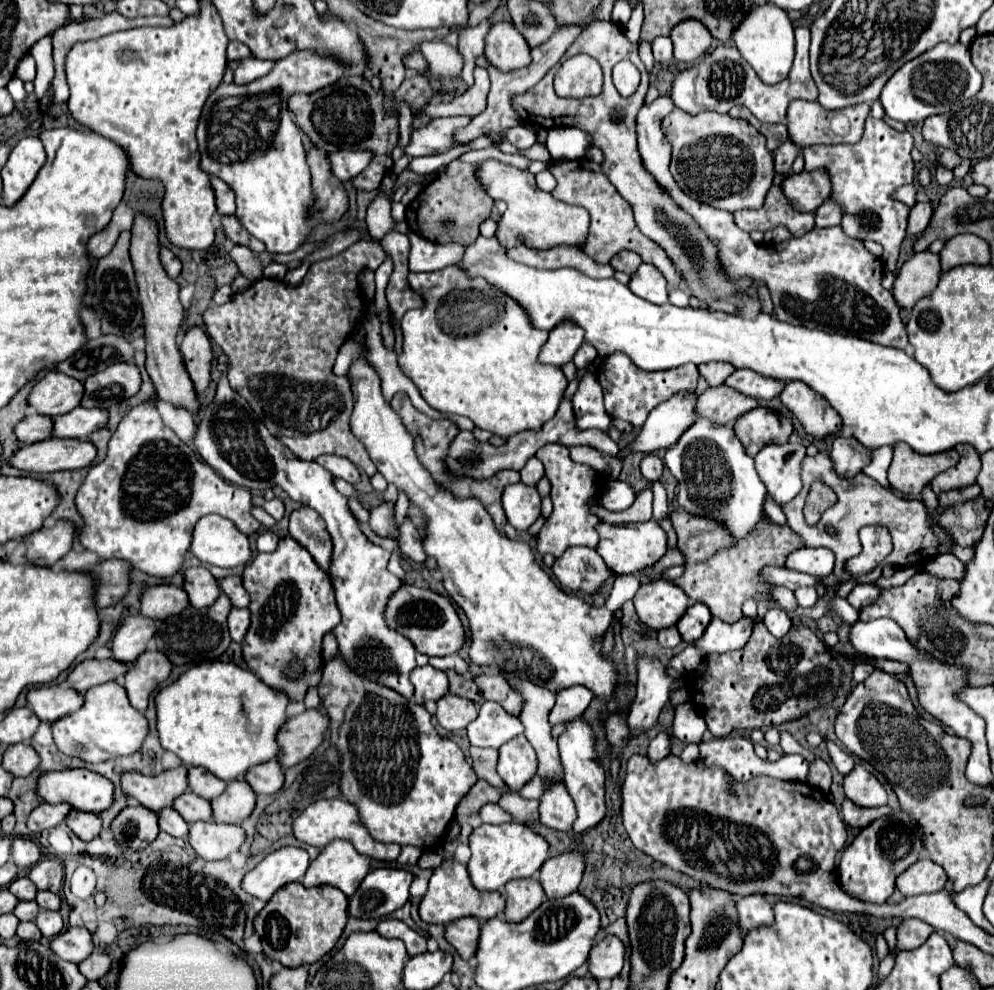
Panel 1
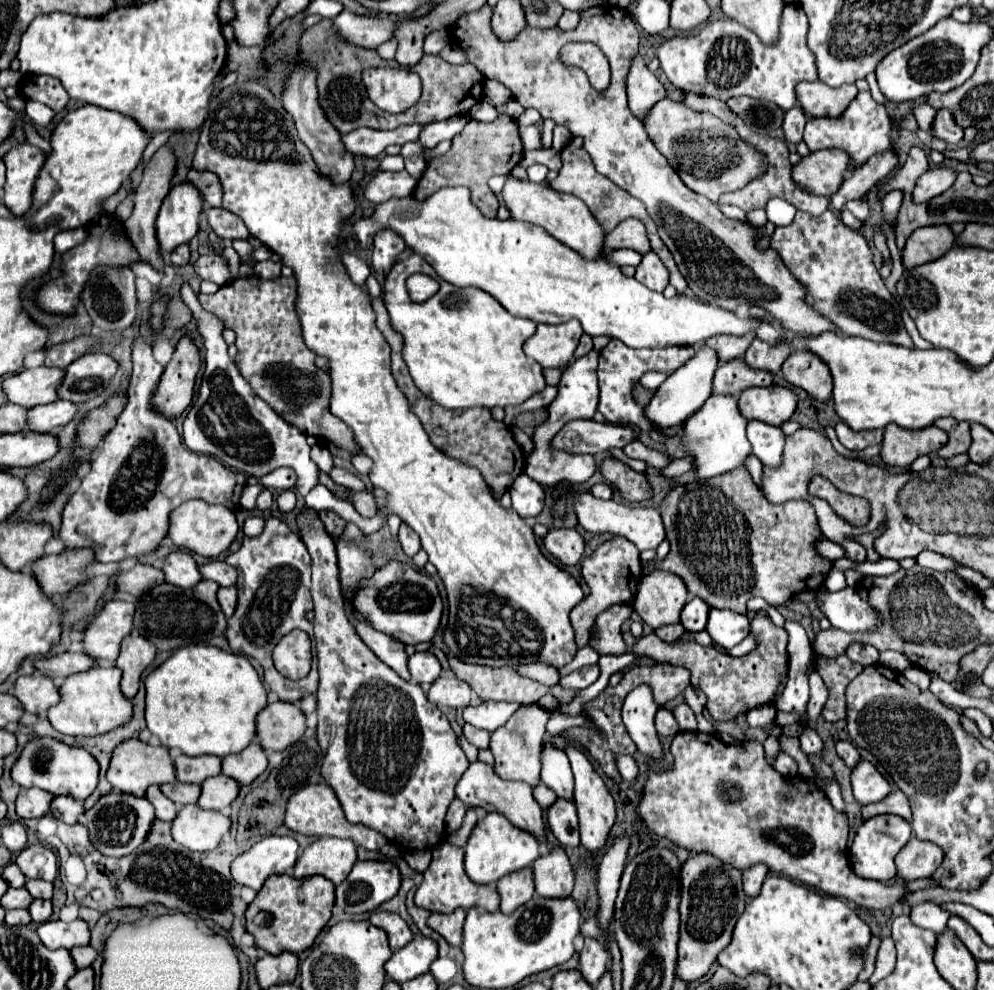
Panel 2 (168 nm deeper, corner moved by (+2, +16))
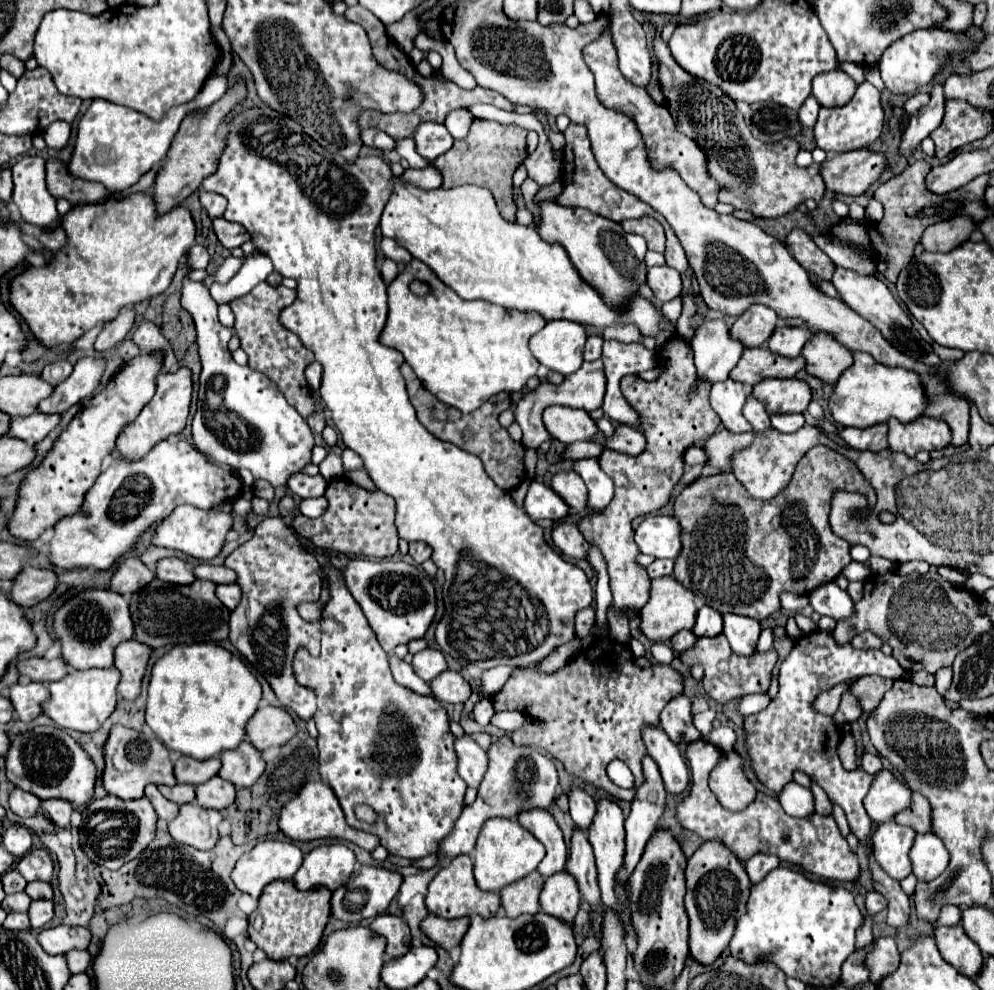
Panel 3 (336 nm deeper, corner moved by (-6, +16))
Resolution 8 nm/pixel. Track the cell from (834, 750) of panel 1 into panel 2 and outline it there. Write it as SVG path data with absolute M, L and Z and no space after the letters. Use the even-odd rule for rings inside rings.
M838 740L838 742L836 742L836 752L838 752L838 756L846 762L848 768L854 768L856 762L860 760L860 754L858 754L858 750L854 748L854 744L850 744L850 742L846 742L846 740Z

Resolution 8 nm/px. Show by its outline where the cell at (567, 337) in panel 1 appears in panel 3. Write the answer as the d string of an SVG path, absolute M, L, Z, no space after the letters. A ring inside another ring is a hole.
M552 320L530 338L530 352L548 370L564 376L582 366L586 332L578 322Z

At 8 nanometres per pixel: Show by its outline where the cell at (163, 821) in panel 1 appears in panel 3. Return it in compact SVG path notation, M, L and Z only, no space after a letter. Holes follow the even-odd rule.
M148 784L148 786L146 786L144 796L152 802L158 818L162 818L162 820L172 820L172 818L178 816L178 804L172 804L170 800L166 800L166 798L158 792L158 788L156 788L154 784Z

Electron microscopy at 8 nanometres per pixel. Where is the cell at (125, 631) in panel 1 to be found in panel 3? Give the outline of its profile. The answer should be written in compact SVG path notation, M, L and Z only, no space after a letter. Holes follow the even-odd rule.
M88 588L68 598L54 612L52 628L60 642L64 662L76 670L110 668L114 664L114 648L120 642L130 640L134 634L134 624L124 596L102 588Z

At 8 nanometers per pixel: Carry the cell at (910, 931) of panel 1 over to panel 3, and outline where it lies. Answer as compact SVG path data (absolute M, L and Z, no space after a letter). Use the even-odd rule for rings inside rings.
M944 906L938 920L936 920L936 924L934 924L934 928L938 928L938 926L954 926L954 924L960 922L960 916L962 916L962 912L960 912L958 906Z

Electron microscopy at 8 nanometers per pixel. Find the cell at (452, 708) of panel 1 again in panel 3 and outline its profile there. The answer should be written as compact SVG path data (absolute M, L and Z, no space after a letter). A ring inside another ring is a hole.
M444 670L440 676L436 676L432 680L430 688L432 688L432 694L436 700L450 702L450 704L466 702L472 694L468 680L456 670Z

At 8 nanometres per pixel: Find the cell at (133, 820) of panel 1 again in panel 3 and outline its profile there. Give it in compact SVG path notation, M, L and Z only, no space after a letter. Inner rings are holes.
M104 796L102 800L88 804L82 816L84 826L80 828L80 846L94 864L108 870L118 870L126 862L134 860L152 842L158 820L148 798L120 800L116 796Z

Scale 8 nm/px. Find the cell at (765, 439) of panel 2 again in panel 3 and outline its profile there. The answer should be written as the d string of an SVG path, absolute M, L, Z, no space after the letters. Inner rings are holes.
M752 394L748 396L744 408L742 408L742 414L744 418L752 424L754 432L762 432L766 428L770 428L770 416L766 414L766 408L760 400L756 400Z

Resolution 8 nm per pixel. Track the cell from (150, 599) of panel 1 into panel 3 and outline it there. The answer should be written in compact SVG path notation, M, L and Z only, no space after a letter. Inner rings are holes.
M126 558L118 564L114 576L112 576L112 590L118 594L132 594L144 584L148 584L154 578L154 572L148 570L140 558Z

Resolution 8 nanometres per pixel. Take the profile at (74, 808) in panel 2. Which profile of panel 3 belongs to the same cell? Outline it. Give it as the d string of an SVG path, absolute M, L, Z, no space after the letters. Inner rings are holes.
M44 800L42 802L42 814L48 816L48 820L52 820L56 826L64 828L70 824L70 816L72 816L72 804L66 800Z

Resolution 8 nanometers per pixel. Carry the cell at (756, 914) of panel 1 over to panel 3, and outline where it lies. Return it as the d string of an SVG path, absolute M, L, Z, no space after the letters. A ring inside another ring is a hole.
M756 854L756 856L752 856L752 858L748 858L744 862L746 874L750 876L750 880L754 884L760 882L776 866L780 866L780 860L778 860L778 856L772 856L772 854Z

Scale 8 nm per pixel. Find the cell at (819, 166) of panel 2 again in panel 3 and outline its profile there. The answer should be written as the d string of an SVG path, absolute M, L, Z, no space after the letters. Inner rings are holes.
M862 148L826 160L822 164L822 178L828 192L860 196L878 182L886 168L888 162L884 154Z

